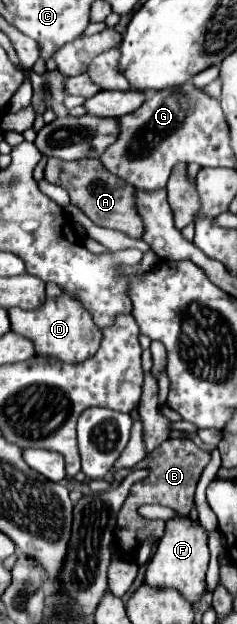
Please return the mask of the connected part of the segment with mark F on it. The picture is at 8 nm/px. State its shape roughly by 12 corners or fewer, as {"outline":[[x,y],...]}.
{"outline":[[188,517],[166,523],[148,587],[196,605],[206,591],[208,537]]}

